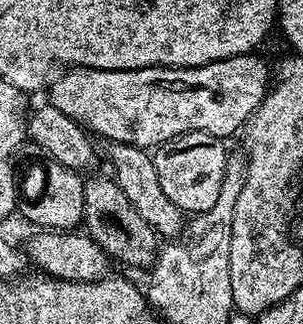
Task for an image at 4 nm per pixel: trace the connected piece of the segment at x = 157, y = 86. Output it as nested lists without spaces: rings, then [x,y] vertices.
[[[239,54],[236,57],[223,58],[220,61],[208,62],[205,65],[200,66],[149,66],[146,69],[136,70],[106,70],[106,69],[86,69],[84,67],[71,67],[64,72],[64,75],[57,80],[53,81],[51,85],[47,87],[50,97],[50,105],[54,108],[58,108],[58,112],[62,112],[66,116],[70,116],[77,123],[83,126],[87,131],[91,133],[96,132],[98,135],[106,138],[105,140],[113,142],[120,142],[126,145],[132,145],[140,149],[150,150],[168,142],[170,139],[176,138],[178,135],[189,134],[191,131],[202,131],[204,134],[214,135],[219,139],[225,139],[226,136],[236,133],[247,122],[249,116],[256,110],[258,104],[267,94],[270,88],[270,81],[268,82],[268,70],[270,74],[270,68],[266,66],[265,62],[260,60],[256,54]]]

